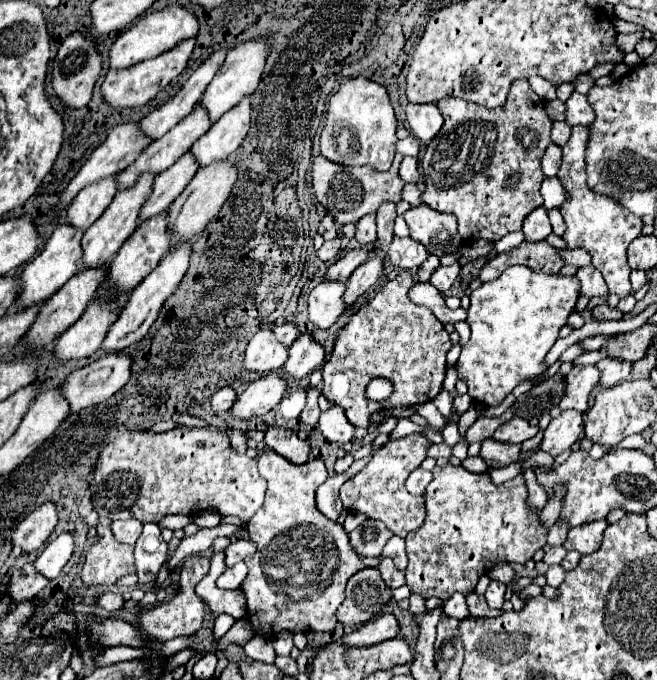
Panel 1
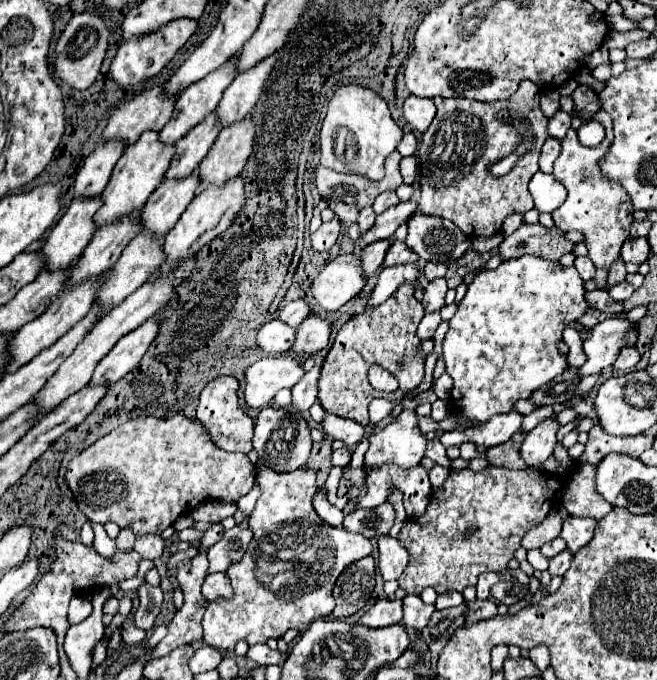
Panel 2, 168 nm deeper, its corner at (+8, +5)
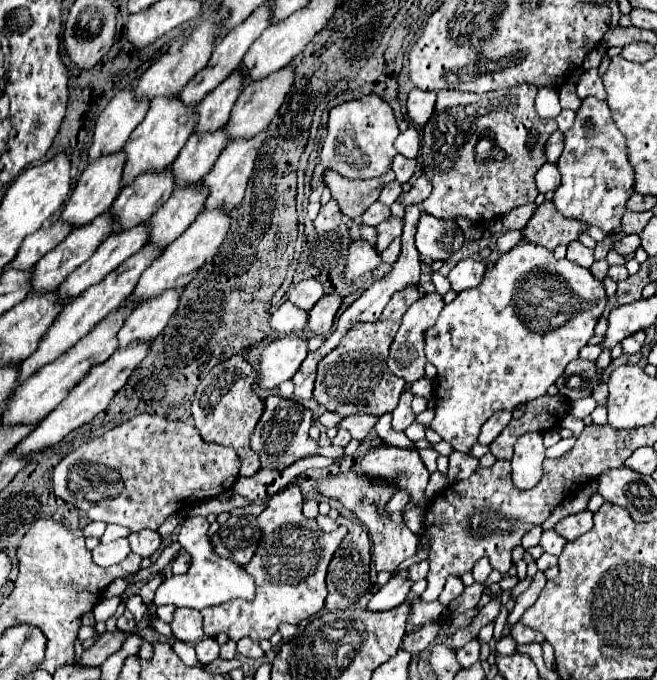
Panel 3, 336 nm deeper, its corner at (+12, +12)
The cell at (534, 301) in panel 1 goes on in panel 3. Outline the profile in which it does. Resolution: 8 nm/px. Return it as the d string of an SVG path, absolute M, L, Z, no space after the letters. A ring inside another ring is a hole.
M522 242L522 244L514 246L510 252L502 254L502 256L496 260L496 264L494 264L490 270L484 272L482 282L480 282L476 288L470 288L470 290L460 292L454 302L446 304L446 308L444 308L442 314L438 316L436 324L426 332L426 358L428 358L428 362L432 362L432 364L438 368L438 378L436 378L436 382L438 382L438 388L436 388L436 416L434 416L432 424L430 424L430 428L436 430L436 432L442 436L442 440L450 442L454 450L458 450L458 452L470 452L470 448L472 448L472 446L476 444L476 440L478 440L478 434L480 434L482 424L484 424L496 410L514 410L518 404L524 404L524 402L528 402L528 400L532 400L532 398L538 398L538 396L544 396L544 394L546 394L546 390L548 390L548 388L556 382L556 378L564 372L566 364L568 364L570 360L576 360L580 348L592 338L596 320L598 320L600 314L604 312L604 306L606 306L606 292L604 292L604 286L590 274L590 270L586 270L586 268L582 268L582 266L578 266L578 264L572 264L572 262L566 260L566 258L564 258L564 260L556 260L554 254L552 254L550 250L546 250L544 246L530 244L530 242ZM570 298L578 298L578 300L582 302L582 308L578 308L576 312L564 312L564 304L566 304ZM560 314L566 316L566 322L572 320L572 314L578 314L578 324L566 324L566 322L564 322L564 324L558 324L558 326L554 328L554 326L552 326L552 320L554 320L556 316L560 316Z

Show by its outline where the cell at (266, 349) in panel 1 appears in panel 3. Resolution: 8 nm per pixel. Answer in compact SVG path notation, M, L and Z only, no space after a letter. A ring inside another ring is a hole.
M288 300L272 312L270 316L270 328L278 334L278 336L288 336L288 334L296 334L306 326L306 312L292 306Z

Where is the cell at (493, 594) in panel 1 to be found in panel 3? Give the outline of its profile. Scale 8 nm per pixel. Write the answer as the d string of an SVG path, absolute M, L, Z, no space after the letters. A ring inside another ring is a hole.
M480 558L480 560L474 564L474 568L472 568L472 576L474 576L474 580L480 582L480 584L486 582L486 578L488 578L490 572L492 572L492 566L490 566L490 560L488 560L488 558Z

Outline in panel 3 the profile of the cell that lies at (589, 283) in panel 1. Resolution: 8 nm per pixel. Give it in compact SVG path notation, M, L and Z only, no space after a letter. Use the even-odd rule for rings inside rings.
M578 240L572 242L572 244L568 244L568 254L566 254L566 258L572 260L572 262L576 262L576 264L582 266L582 268L590 268L592 262L594 262L592 250L586 248L586 246L582 246Z

